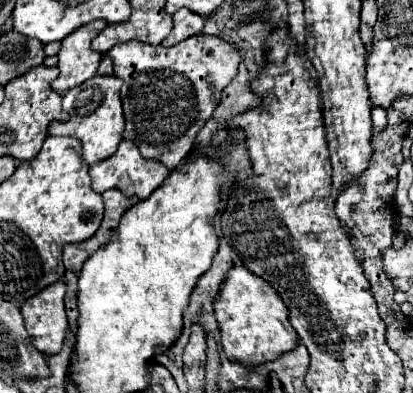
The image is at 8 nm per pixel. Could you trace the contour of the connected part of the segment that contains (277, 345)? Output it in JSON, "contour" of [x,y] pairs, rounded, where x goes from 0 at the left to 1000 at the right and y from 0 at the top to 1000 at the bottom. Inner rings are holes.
{"contour":[[[564,674],[516,766],[521,812],[535,842],[535,878],[554,913],[588,929],[622,929],[666,913],[671,903],[714,888],[719,847],[700,822],[700,786],[676,761],[671,740],[593,674]]]}

